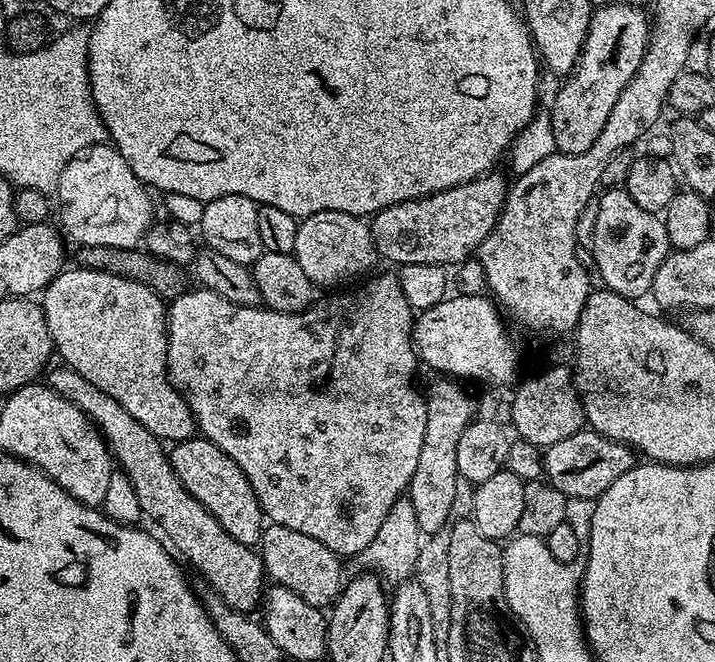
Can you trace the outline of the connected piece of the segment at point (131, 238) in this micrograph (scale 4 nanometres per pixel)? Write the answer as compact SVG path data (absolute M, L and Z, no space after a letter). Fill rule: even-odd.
M111 143L91 144L86 150L72 156L68 165L62 170L59 182L56 183L55 199L60 199L60 220L64 223L63 231L68 231L69 241L77 240L80 246L118 246L135 248L143 241L149 228L154 223L152 200L149 189L130 170L126 158Z

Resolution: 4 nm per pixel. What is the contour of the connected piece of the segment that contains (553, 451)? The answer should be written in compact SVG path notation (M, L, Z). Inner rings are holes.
M582 430L578 434L570 434L570 438L562 438L562 442L554 442L554 446L543 449L543 475L547 483L553 484L558 491L567 496L569 501L595 501L622 474L636 467L638 456L627 444L606 438L591 430Z

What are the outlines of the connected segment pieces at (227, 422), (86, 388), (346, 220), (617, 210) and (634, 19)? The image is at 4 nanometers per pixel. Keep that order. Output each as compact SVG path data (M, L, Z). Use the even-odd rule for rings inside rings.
M399 275L376 276L369 284L364 282L359 287L360 296L355 296L351 290L348 290L348 300L339 300L335 294L329 294L325 300L324 297L317 299L316 303L311 304L304 312L275 312L275 310L267 306L257 306L254 308L238 306L234 302L226 302L226 298L222 298L222 294L214 294L208 288L201 288L199 286L193 287L193 292L185 290L176 299L173 299L166 308L168 313L168 378L171 380L172 385L182 394L184 401L190 406L190 410L196 419L199 435L203 439L214 442L214 446L218 446L227 456L234 458L234 462L238 462L241 470L248 475L250 486L260 503L260 511L264 513L271 523L281 524L301 534L308 534L312 538L316 538L319 542L322 542L322 545L328 546L330 550L336 552L340 558L346 558L346 556L352 556L352 558L359 557L360 553L366 551L370 546L370 542L374 542L374 534L378 534L378 530L382 527L382 521L386 518L390 506L394 506L394 502L401 499L408 491L410 478L414 478L414 470L418 467L418 453L422 451L422 438L426 434L425 397L422 395L422 392L416 389L416 384L412 381L412 375L415 374L416 368L418 369L416 349L412 347L414 309L406 302L406 294L402 294Z
M59 367L47 373L48 387L62 394L62 398L74 402L74 406L81 408L100 429L100 435L108 441L119 471L126 473L130 486L134 486L134 494L138 494L141 513L147 519L149 516L164 531L163 539L204 575L205 582L210 586L208 588L220 596L226 605L238 612L251 613L251 608L255 609L261 603L266 589L264 564L259 551L230 538L230 534L222 530L218 518L214 518L214 514L210 514L210 510L206 510L202 502L190 495L186 486L182 486L178 474L174 474L169 453L160 437L146 430L142 422L138 422L122 407L122 402L114 402L110 394L98 390L94 382L86 382L86 378L72 368Z
M320 211L318 214L303 217L299 221L293 256L302 270L305 271L306 278L309 278L310 282L317 288L323 288L323 286L339 287L338 284L368 271L379 261L368 224L361 217L342 214L340 211Z
M623 187L607 189L603 195L595 201L596 221L592 224L592 260L596 263L596 272L604 279L603 287L607 291L629 298L647 297L652 291L654 274L658 274L658 266L662 266L670 251L663 219L657 213L644 212Z
M610 2L593 11L580 60L567 73L568 81L557 90L550 107L557 152L582 154L594 146L594 138L602 134L602 126L606 126L618 94L626 90L642 62L649 35L649 17L644 17L643 10L632 4Z

